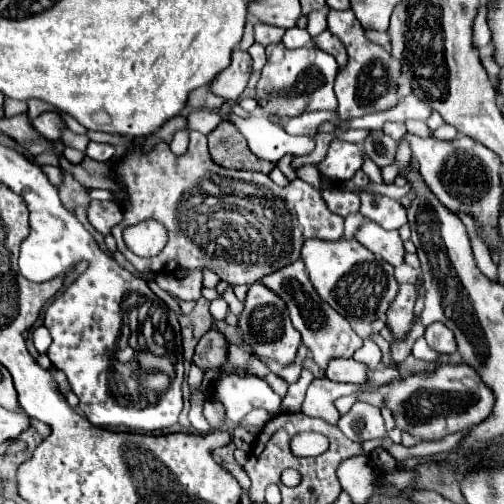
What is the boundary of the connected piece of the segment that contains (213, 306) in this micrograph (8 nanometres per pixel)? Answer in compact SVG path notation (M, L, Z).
M222 297L214 299L214 301L210 303L210 313L212 313L212 317L216 317L216 319L224 319L226 313L228 313L228 305L226 305L226 301L224 301Z

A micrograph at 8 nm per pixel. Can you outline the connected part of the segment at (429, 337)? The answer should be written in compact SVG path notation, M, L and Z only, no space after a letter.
M432 323L426 327L426 333L424 333L424 339L428 341L428 345L432 349L436 349L438 353L454 353L456 351L456 339L454 339L454 333L442 325L442 323Z

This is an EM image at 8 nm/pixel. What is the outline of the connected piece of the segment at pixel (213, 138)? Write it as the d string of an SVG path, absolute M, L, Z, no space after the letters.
M222 121L210 135L208 135L208 147L210 147L210 157L216 165L222 165L226 169L246 169L246 171L262 171L270 173L276 163L264 161L256 157L244 135L228 121Z

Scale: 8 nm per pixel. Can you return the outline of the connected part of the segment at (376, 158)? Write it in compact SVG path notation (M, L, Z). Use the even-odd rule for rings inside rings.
M370 131L370 135L364 139L364 153L378 165L394 165L394 153L398 149L398 141L394 141L390 135L384 135L382 131Z

